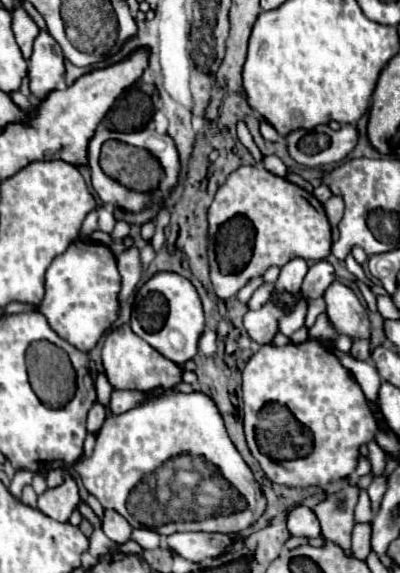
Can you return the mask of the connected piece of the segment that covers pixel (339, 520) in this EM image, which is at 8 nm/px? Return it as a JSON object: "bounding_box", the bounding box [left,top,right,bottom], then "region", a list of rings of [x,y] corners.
{"bounding_box":[314,485,358,555],"region":[[[350,485],[344,491],[328,495],[322,503],[314,507],[314,513],[320,521],[322,535],[342,547],[344,555],[352,555],[350,535],[354,527],[354,507],[358,501],[358,487]]]}

